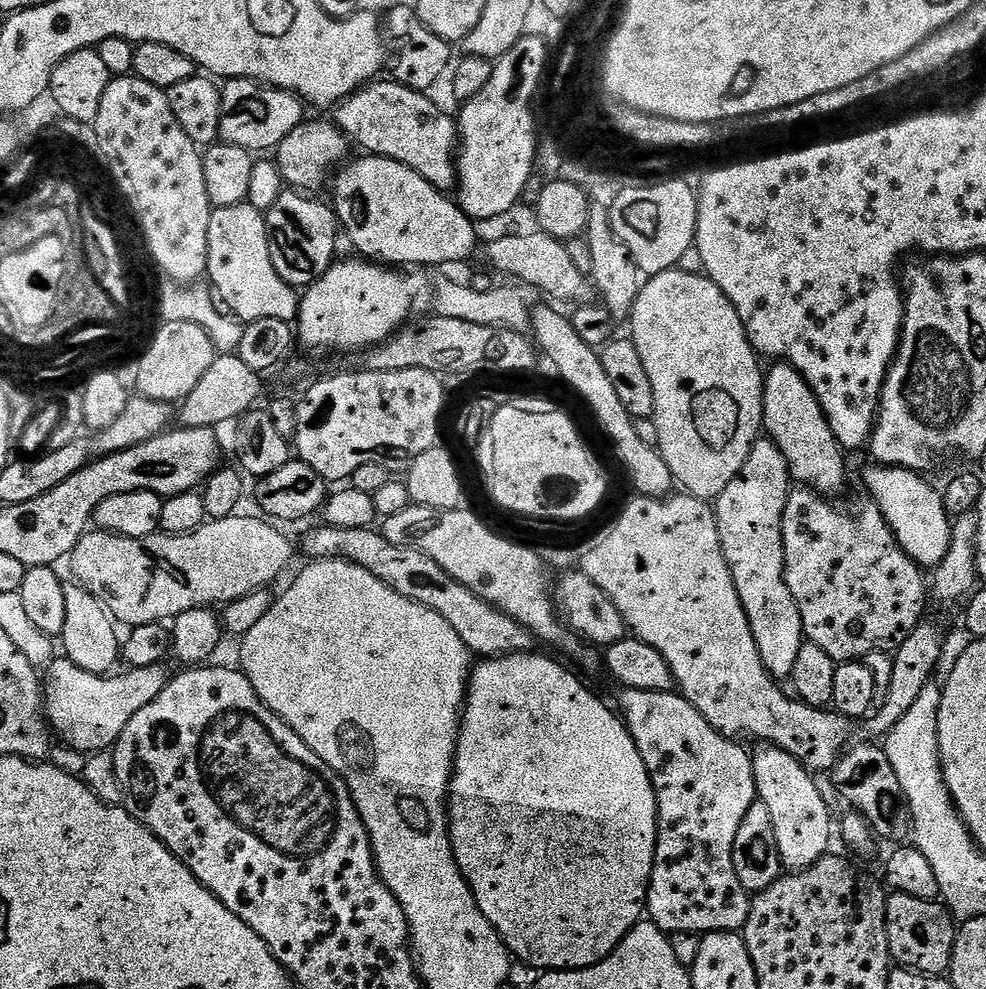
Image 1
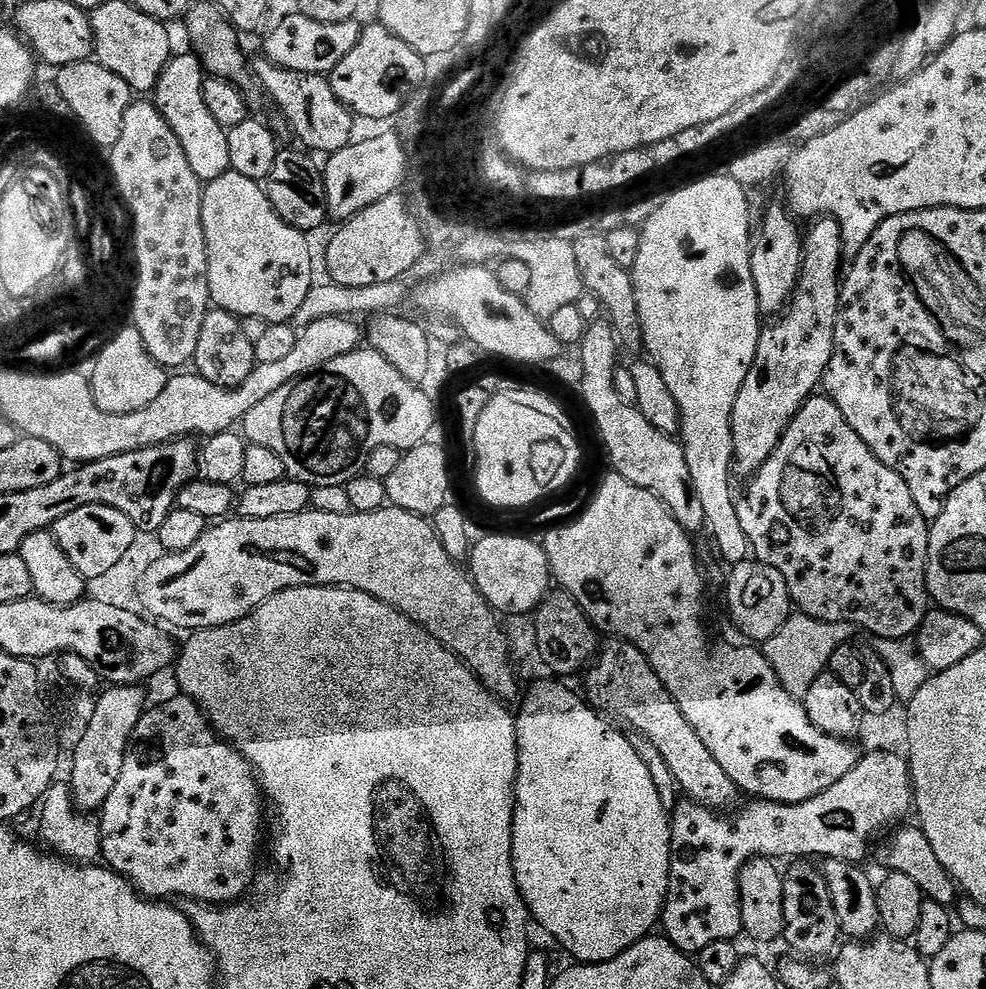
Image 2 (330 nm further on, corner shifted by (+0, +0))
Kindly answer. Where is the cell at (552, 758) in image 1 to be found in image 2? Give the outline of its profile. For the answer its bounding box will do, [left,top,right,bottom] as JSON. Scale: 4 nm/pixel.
[512,678,672,964]

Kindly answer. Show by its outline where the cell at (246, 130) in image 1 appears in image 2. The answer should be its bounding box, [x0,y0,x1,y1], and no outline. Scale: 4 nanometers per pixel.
[263,14,362,74]

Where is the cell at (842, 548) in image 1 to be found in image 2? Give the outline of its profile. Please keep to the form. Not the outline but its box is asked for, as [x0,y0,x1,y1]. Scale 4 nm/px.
[736,394,930,640]

